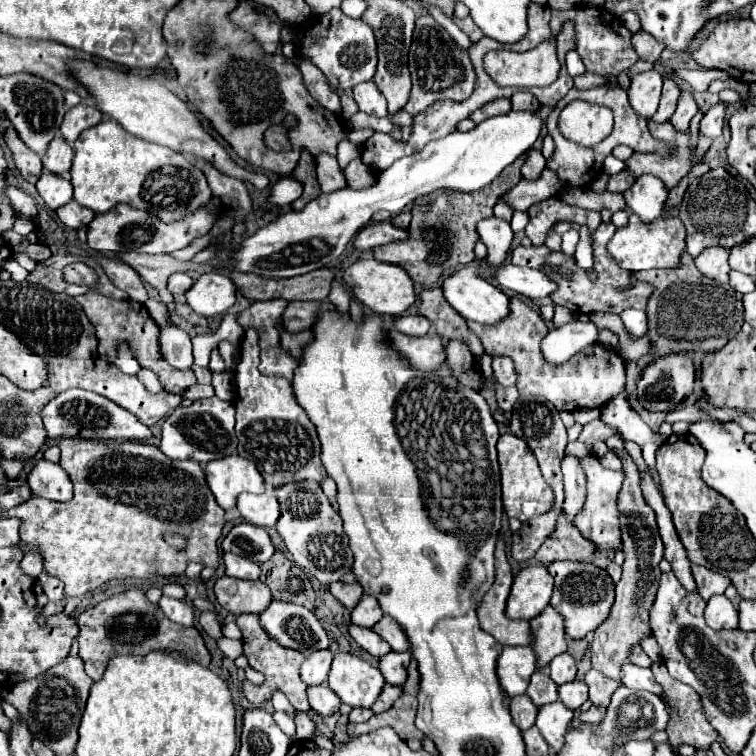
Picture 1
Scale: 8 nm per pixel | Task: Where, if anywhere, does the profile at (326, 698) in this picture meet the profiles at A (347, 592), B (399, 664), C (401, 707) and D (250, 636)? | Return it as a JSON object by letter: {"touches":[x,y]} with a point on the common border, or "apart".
{"A":"apart","B":"apart","C":"apart","D":{"touches":[307,698]}}

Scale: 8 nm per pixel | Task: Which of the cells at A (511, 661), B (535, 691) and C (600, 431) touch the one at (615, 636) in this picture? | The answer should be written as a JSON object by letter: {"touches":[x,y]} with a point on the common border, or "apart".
{"A":"apart","B":"apart","C":{"touches":[611,436]}}

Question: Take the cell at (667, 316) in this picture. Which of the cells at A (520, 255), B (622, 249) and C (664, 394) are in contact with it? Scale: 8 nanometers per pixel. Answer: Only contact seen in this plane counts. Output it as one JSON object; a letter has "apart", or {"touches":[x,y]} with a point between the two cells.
{"A":{"touches":[647,284]},"B":{"touches":[662,268]},"C":{"touches":[673,352]}}

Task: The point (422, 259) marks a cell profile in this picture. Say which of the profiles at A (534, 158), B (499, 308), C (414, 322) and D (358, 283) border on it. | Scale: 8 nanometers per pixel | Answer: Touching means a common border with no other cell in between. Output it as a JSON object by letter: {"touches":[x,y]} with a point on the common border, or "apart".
{"A":{"touches":[523,165]},"B":{"touches":[450,272]},"C":"apart","D":{"touches":[395,264]}}

